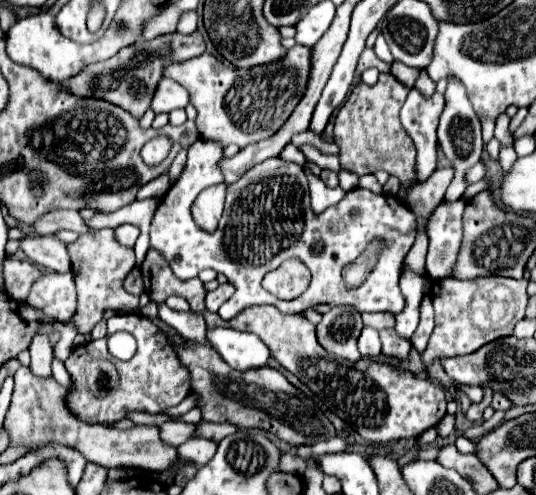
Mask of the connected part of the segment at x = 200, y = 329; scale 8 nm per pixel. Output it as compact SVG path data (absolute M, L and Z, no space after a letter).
M160 304L160 316L162 316L164 322L174 326L182 336L186 336L190 340L196 340L196 342L202 342L202 344L208 344L204 340L206 324L204 324L204 318L200 314L194 314L194 312L174 312L166 304Z

